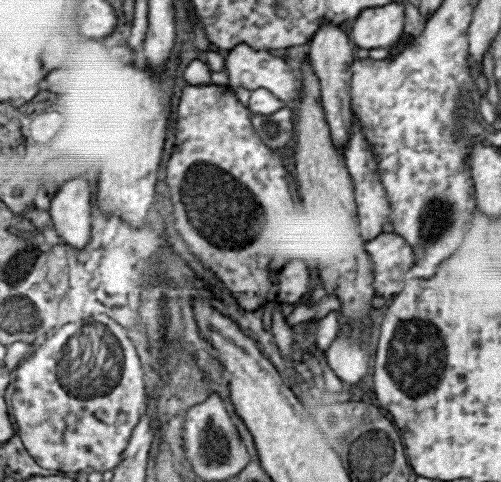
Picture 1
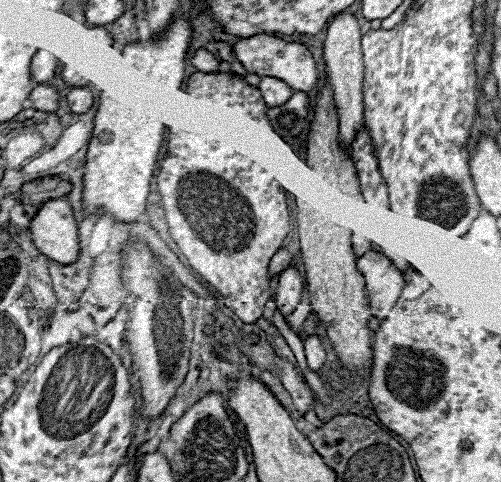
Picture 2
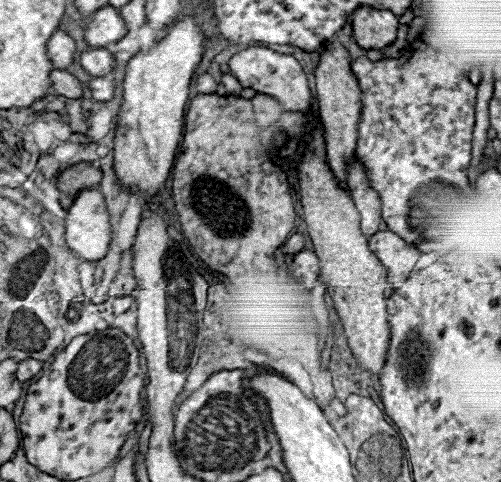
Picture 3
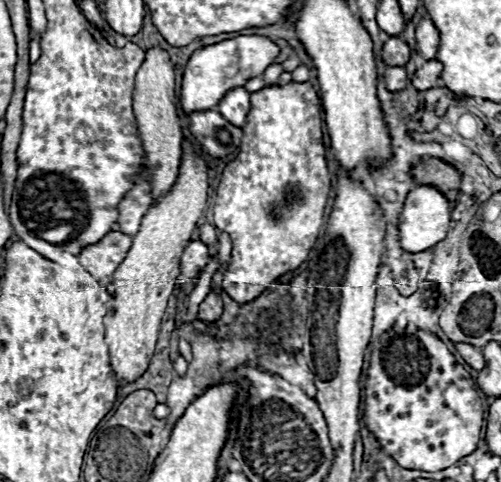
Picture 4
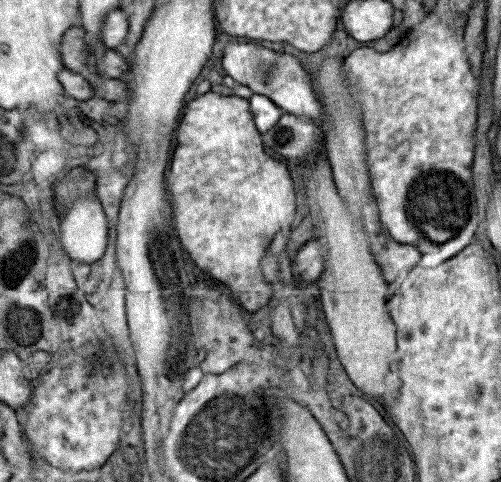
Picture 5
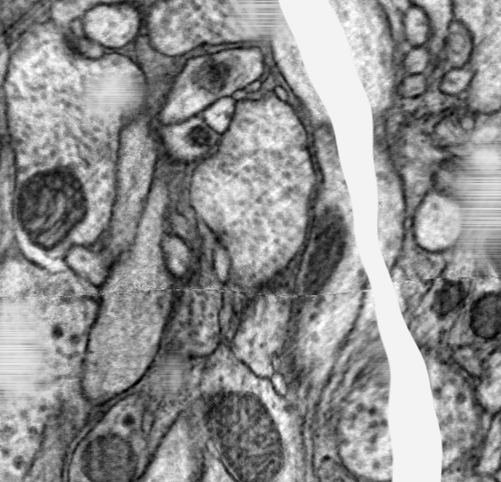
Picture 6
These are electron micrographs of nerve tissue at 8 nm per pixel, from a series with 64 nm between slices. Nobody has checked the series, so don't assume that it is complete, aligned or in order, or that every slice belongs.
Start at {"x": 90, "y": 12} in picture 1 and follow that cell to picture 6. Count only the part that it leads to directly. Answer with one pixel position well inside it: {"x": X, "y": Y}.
{"x": 415, "y": 33}

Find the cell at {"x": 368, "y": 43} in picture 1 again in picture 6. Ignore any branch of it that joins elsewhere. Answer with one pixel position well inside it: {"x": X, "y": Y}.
{"x": 113, "y": 26}

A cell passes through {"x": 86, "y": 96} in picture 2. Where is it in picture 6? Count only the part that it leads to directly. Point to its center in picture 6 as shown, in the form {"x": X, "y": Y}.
{"x": 412, "y": 86}

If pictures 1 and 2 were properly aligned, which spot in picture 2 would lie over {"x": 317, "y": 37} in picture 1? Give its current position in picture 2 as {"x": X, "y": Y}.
{"x": 331, "y": 19}

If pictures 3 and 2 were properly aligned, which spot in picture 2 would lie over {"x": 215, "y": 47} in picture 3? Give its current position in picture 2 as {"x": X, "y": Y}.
{"x": 216, "y": 30}

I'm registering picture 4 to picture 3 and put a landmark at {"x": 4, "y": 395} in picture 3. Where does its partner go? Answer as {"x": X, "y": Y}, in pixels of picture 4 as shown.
{"x": 500, "y": 380}

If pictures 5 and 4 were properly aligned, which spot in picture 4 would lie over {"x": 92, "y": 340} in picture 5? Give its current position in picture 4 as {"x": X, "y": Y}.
{"x": 408, "y": 334}

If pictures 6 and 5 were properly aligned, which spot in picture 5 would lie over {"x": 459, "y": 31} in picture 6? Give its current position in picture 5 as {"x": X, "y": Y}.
{"x": 74, "y": 36}

